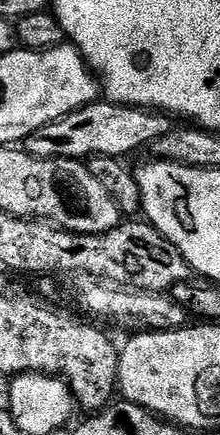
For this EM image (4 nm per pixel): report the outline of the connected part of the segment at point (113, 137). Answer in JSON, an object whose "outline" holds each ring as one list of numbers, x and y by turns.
{"outline":[[99,100,81,106,64,115,60,120,36,128,26,137,24,148,37,158,77,158,79,160,96,157,125,159,126,154,153,147,160,136,168,136,175,129,176,122,161,110,148,110,145,106,122,106,119,102]]}

